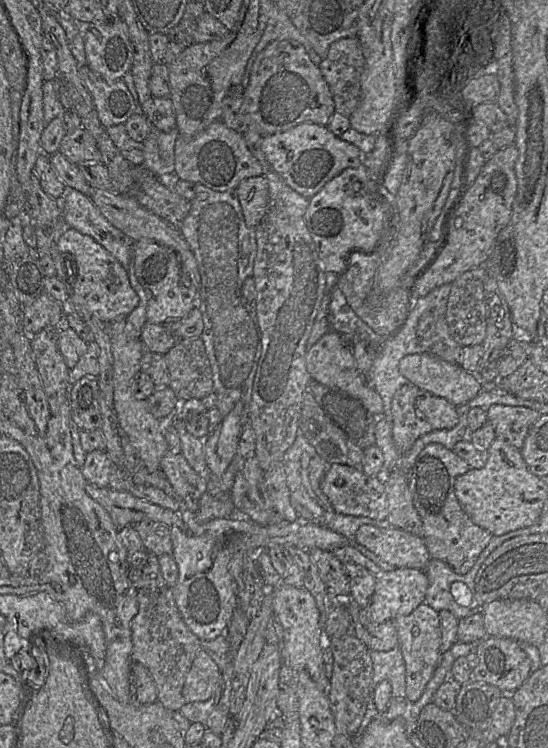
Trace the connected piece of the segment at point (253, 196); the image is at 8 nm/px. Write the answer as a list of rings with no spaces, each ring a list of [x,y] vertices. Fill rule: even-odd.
[[[264,175],[243,179],[235,189],[247,226],[256,228],[264,218],[269,202],[269,184]]]

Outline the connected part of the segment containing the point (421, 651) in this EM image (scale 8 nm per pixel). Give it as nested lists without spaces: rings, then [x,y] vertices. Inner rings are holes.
[[[422,603],[411,614],[396,617],[394,623],[399,641],[398,647],[402,652],[406,667],[406,698],[411,702],[416,702],[422,696],[426,685],[432,678],[442,655],[440,651],[439,612]]]

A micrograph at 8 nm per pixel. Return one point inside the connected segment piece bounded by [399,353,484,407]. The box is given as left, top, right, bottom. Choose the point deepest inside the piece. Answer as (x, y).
(428, 372)

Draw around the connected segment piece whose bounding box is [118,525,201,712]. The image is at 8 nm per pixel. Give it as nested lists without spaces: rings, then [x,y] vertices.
[[[133,525],[118,530],[118,537],[127,550],[128,576],[137,589],[139,606],[131,621],[132,660],[149,670],[157,688],[157,701],[169,711],[179,711],[186,704],[182,689],[195,656],[201,649],[201,640],[182,619],[176,605],[174,587],[167,585],[161,575],[158,556],[145,549]]]

